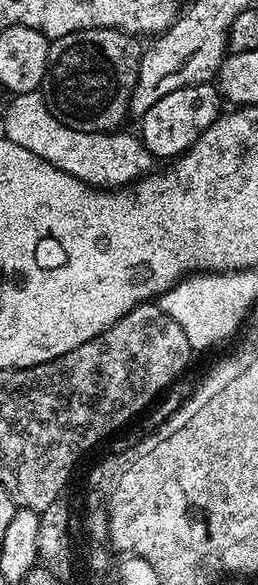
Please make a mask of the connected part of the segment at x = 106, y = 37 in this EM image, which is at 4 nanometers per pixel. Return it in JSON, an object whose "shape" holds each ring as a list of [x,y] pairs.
{"shape":[[[91,28],[86,32],[66,34],[48,45],[48,75],[42,92],[50,98],[52,113],[72,125],[74,130],[112,134],[124,119],[129,119],[132,92],[136,88],[138,60],[128,49],[129,37],[113,28]]]}

